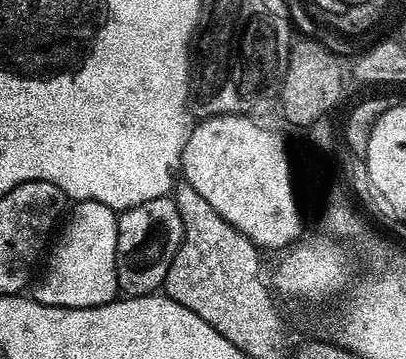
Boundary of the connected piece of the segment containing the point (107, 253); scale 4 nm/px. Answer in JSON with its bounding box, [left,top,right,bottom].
[31,199,118,307]

